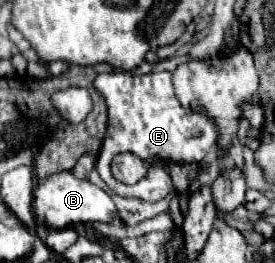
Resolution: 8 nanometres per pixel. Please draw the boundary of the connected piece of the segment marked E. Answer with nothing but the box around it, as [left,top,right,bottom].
[93,72,219,202]

